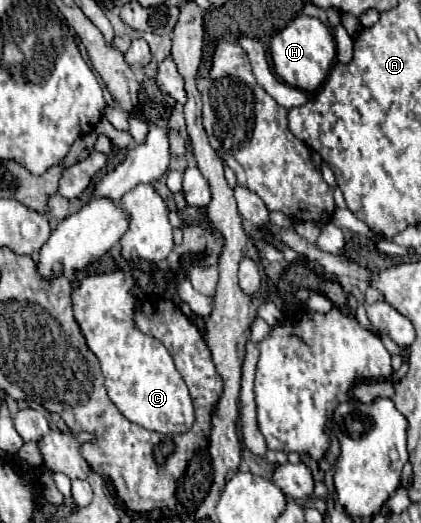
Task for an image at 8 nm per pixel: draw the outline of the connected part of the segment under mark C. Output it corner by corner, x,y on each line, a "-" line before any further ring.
123,270
83,278
79,288
73,292
75,320
87,338
87,346
101,362
109,398
121,414
153,432
187,432
195,422
193,400
167,348
133,324
133,310
137,302
131,296
133,282
133,276

